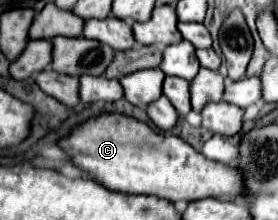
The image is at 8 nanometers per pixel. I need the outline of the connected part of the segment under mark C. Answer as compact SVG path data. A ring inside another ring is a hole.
M104 112L100 116L88 118L86 122L74 126L68 136L58 140L60 150L66 154L70 164L80 168L82 172L90 174L92 180L102 184L108 190L114 192L126 192L126 194L148 194L148 196L158 196L158 198L168 198L170 202L192 202L208 196L236 196L240 194L242 188L242 176L226 164L212 162L204 158L200 152L196 152L188 142L174 134L160 134L152 130L146 122L140 122L132 116L118 114L118 112Z

